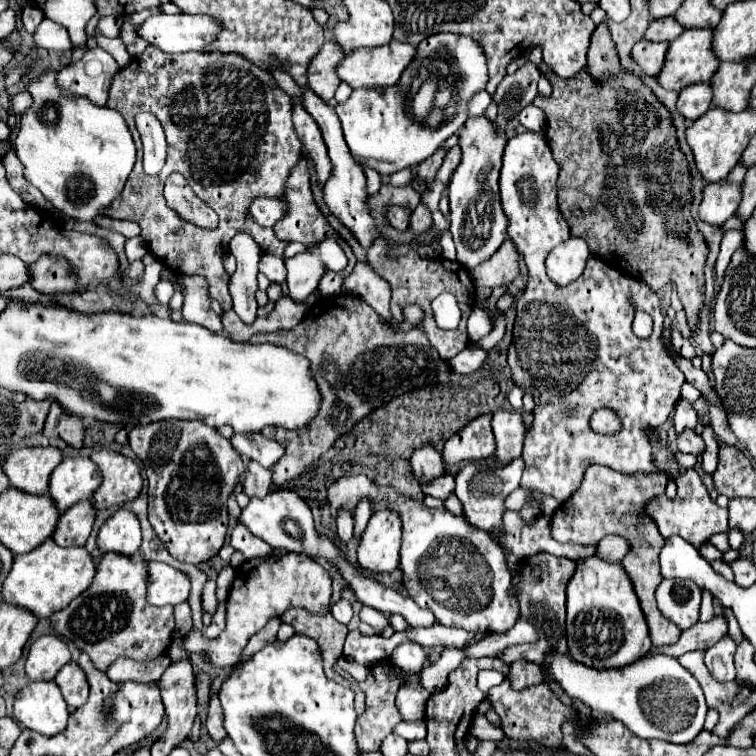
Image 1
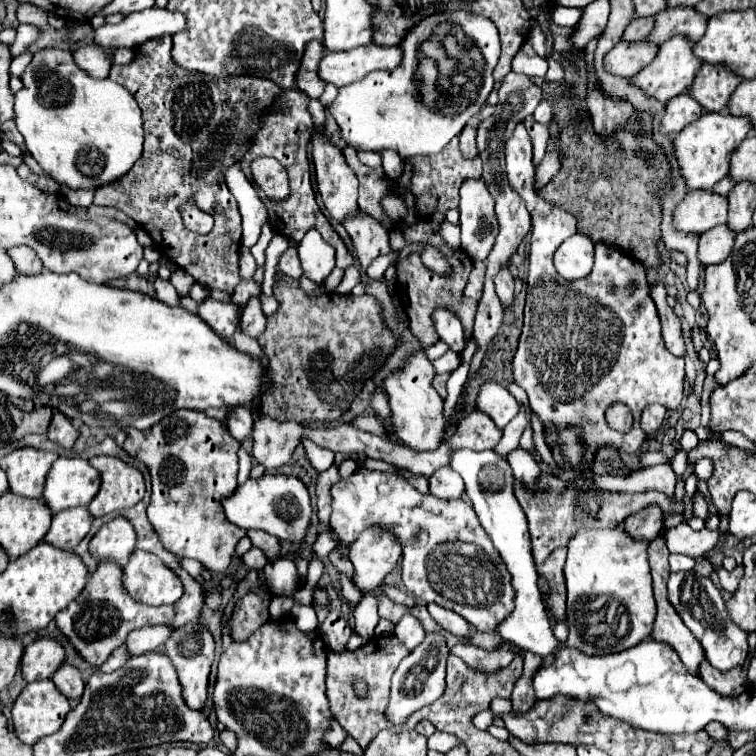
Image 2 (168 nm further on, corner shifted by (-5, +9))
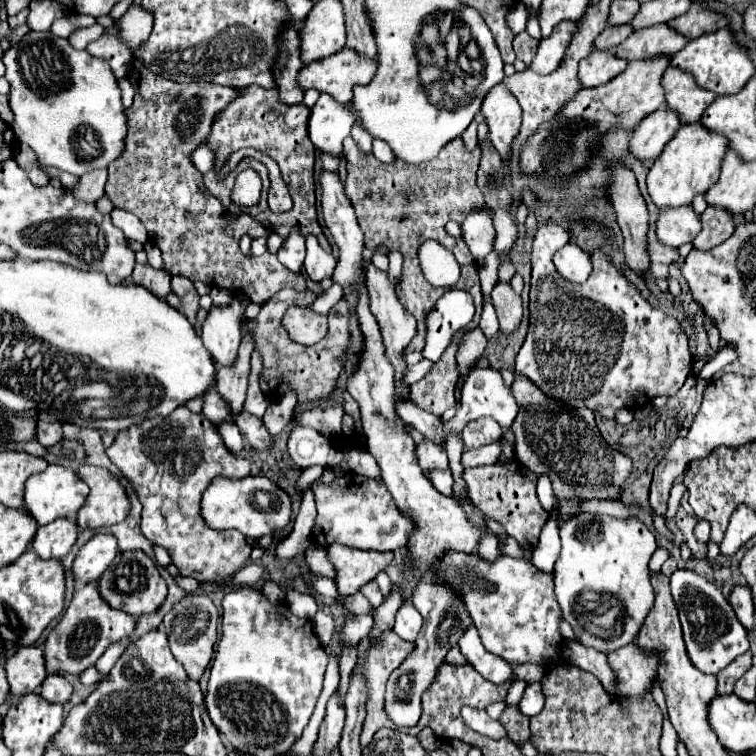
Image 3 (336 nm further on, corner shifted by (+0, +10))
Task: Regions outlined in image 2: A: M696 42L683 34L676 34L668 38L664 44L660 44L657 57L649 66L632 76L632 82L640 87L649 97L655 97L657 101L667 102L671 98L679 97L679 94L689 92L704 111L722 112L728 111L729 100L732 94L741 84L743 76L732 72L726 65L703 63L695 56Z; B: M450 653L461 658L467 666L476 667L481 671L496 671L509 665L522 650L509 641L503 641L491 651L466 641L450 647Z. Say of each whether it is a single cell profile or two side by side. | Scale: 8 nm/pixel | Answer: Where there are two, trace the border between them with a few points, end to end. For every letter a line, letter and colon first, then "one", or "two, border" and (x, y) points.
A: two, border (703, 63), (696, 71), (688, 90)
B: one

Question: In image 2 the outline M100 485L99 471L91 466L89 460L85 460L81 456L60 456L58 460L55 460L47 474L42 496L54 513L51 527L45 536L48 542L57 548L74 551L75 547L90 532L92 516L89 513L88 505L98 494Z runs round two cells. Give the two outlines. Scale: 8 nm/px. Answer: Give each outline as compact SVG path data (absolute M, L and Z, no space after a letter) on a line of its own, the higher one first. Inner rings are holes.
M60 456L49 469L42 497L53 513L77 506L88 507L100 485L99 471L89 460L81 456Z
M77 506L74 509L60 510L54 513L45 539L57 548L74 551L88 535L91 526L92 516L88 507Z

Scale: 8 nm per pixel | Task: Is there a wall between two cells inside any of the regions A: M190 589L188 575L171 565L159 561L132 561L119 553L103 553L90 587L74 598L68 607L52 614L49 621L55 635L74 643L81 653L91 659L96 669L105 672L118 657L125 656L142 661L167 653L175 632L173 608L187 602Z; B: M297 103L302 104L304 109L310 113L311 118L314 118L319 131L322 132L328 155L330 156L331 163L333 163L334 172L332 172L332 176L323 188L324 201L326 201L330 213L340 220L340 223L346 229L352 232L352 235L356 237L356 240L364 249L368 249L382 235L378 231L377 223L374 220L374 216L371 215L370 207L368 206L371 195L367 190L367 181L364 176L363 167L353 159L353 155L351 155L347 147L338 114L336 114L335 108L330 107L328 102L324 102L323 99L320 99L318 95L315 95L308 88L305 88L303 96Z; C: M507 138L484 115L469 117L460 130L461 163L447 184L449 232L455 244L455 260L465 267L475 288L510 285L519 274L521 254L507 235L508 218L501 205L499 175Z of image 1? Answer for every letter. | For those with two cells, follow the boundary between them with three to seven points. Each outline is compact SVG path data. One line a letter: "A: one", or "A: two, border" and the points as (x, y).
A: two, border (148, 562), (146, 567), (146, 601), (154, 606), (171, 605), (173, 607)
B: one
C: two, border (507, 238), (497, 248), (496, 252), (468, 271)

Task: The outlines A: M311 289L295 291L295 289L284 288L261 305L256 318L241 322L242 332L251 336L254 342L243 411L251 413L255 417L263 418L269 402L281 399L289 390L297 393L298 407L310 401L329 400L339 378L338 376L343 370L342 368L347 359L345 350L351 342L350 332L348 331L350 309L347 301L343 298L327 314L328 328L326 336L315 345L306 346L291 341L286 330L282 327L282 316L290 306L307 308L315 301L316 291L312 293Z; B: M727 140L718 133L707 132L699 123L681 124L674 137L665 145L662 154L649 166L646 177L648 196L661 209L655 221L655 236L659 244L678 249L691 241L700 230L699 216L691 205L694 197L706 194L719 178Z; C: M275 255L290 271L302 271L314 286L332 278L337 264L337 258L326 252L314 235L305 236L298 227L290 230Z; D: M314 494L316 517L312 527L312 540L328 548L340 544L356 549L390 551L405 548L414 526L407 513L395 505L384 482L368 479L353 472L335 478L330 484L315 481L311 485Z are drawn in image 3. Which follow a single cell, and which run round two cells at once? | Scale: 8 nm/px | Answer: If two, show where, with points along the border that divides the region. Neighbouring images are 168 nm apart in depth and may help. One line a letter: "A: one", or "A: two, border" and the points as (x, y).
A: two, border (254, 349), (261, 357), (258, 383), (263, 395), (269, 401)
B: two, border (690, 206), (683, 205), (681, 207), (661, 209)
C: two, border (306, 236), (304, 242), (306, 251), (302, 262), (302, 270)
D: one

